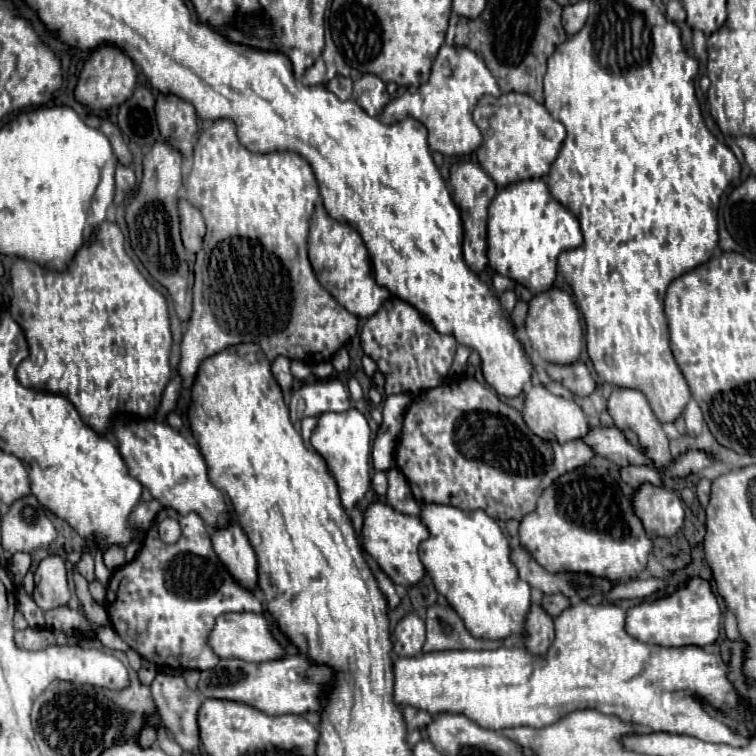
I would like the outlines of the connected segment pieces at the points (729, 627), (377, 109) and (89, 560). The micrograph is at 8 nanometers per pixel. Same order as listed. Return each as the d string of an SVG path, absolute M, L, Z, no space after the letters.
M731 611L725 613L725 635L729 639L739 639L739 631L737 631L737 619Z
M369 73L355 81L353 99L359 101L359 105L363 105L363 109L373 117L377 117L383 111L383 107L391 101L391 97L387 97L385 83L377 75Z
M83 551L79 563L77 563L77 571L87 579L87 581L93 581L95 575L93 575L93 551Z

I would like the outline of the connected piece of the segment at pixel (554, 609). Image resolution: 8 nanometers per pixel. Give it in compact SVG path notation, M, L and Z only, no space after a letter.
M553 593L553 595L543 595L541 599L541 607L545 613L549 613L551 617L557 617L567 605L571 605L567 601L567 597L563 597L561 593Z

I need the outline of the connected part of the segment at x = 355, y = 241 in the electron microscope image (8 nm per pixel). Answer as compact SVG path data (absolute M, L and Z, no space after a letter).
M321 201L315 203L315 213L311 217L309 261L313 265L319 283L337 299L339 305L343 305L349 313L357 315L359 319L371 317L371 313L375 313L389 297L389 291L375 283L369 253L359 233L351 225L331 219L323 209Z

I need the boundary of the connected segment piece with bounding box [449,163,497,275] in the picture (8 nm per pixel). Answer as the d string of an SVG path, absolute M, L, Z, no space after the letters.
M457 163L451 169L451 197L455 201L455 205L461 211L463 217L463 229L465 229L465 239L463 239L463 259L467 263L467 267L473 273L483 273L483 269L487 267L487 255L485 255L485 247L487 247L487 207L493 201L497 187L495 183L487 177L487 173L479 167L479 163Z

